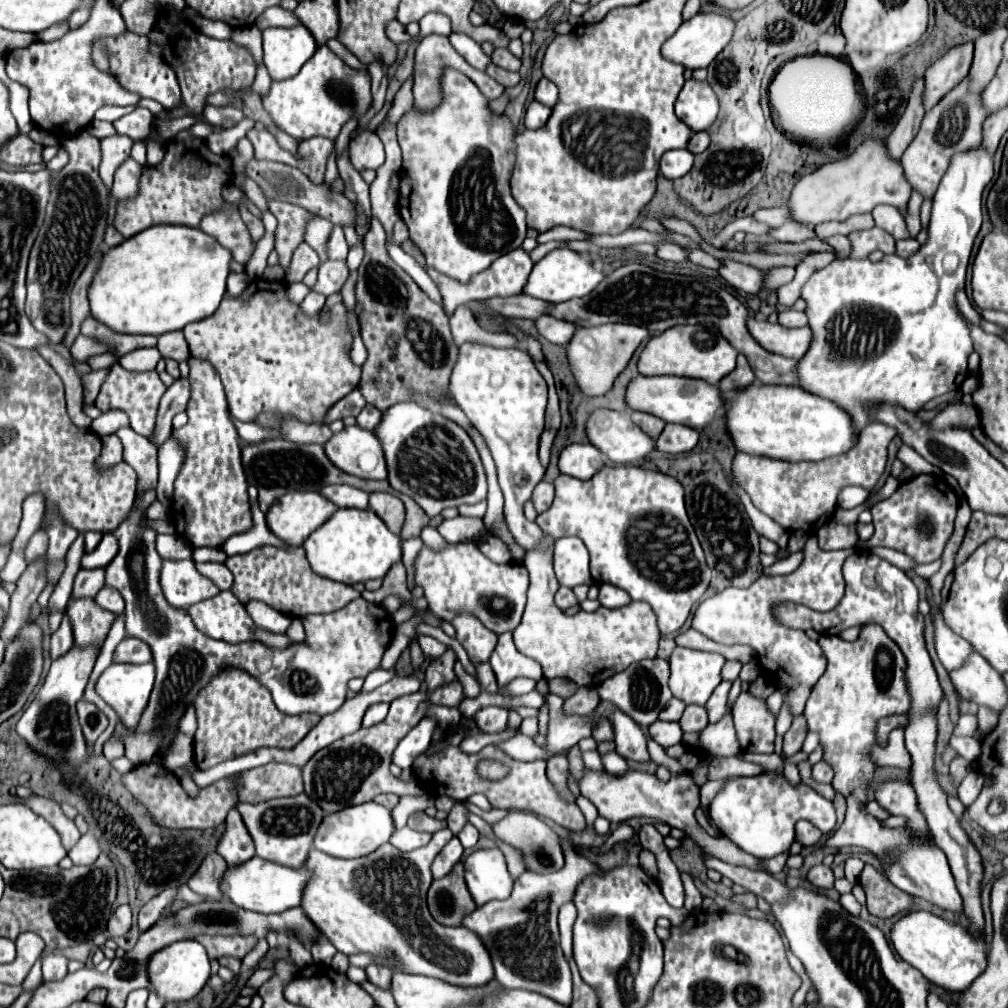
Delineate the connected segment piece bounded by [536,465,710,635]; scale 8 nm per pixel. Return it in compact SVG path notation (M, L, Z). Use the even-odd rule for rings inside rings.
M614 465L600 469L600 473L588 481L560 475L554 481L554 487L554 503L548 511L536 517L540 529L554 535L556 539L564 535L580 537L590 551L590 573L594 581L612 583L628 591L632 599L646 601L658 617L660 633L676 633L690 615L692 605L700 601L710 585L710 569L706 565L704 551L684 509L682 485L674 477L658 471L648 471L632 465Z

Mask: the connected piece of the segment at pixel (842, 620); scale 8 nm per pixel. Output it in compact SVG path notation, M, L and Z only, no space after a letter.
M856 549L852 557L844 563L844 581L846 581L846 593L836 609L828 613L812 611L802 605L782 605L782 609L776 611L776 617L792 627L792 629L814 629L822 635L840 635L844 629L854 625L866 625L876 623L880 625L892 641L904 651L904 657L908 661L906 677L908 677L908 689L912 693L912 709L910 709L910 725L906 727L906 749L912 755L912 779L914 789L918 795L918 807L926 817L928 829L940 845L940 849L946 853L952 875L956 879L958 891L964 899L964 911L970 917L970 929L976 929L978 933L984 927L982 907L980 907L980 881L982 881L982 861L976 851L976 847L970 843L966 831L962 829L960 821L952 815L944 791L934 783L934 751L936 751L936 707L942 697L942 687L938 683L936 669L932 665L932 659L926 651L924 643L924 617L918 611L918 589L912 583L912 579L892 563L884 561L882 557Z

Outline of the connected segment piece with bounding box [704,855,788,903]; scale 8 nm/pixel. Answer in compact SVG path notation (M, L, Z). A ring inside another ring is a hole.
M706 855L704 863L708 869L716 869L718 873L732 879L734 883L750 889L754 895L762 895L768 903L780 901L780 897L784 897L784 893L788 893L788 887L784 883L776 881L772 875L768 875L764 871L754 871L754 869L730 865L730 863L724 863L712 855Z

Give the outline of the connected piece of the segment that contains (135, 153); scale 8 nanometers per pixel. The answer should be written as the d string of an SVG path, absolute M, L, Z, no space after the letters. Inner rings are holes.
M136 139L132 145L132 157L144 165L146 163L146 139Z

